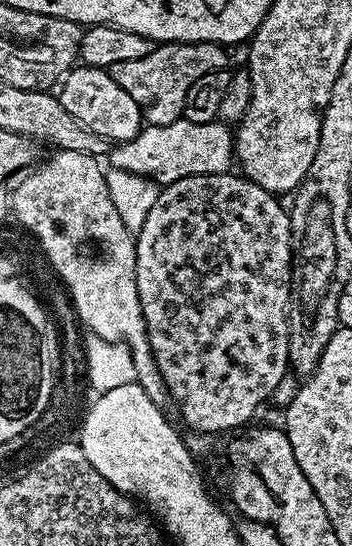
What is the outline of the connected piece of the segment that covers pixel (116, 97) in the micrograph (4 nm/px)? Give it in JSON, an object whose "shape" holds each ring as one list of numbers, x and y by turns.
{"shape":[[78,65,66,72,61,83,62,92,58,91,56,95,58,100,80,125,86,126,92,133,117,145,135,139,142,130,144,120,141,109,136,101,132,101,132,96,124,93,124,89,112,81,109,70]]}

